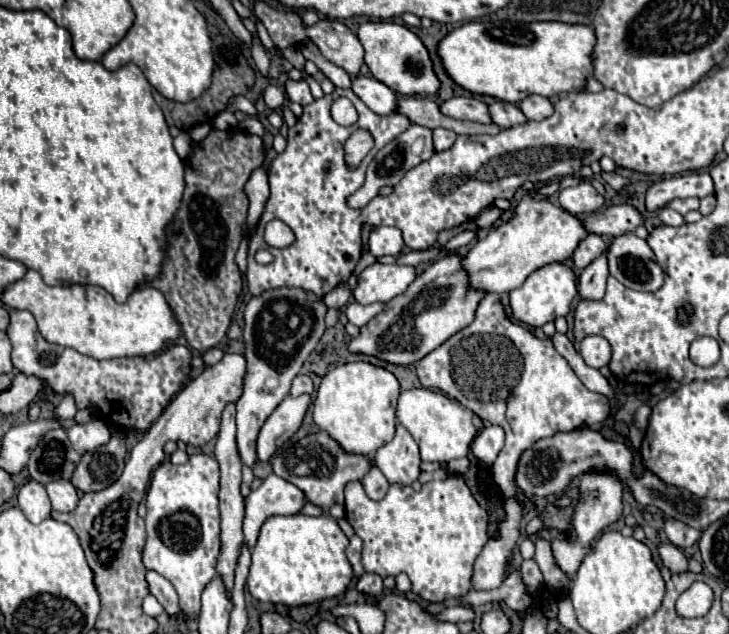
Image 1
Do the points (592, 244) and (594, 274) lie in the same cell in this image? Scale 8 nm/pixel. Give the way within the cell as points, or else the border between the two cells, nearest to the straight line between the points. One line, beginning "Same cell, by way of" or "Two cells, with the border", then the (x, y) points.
Two cells, with the border (581, 269), (587, 268), (594, 260), (596, 260), (596, 258), (598, 258), (598, 256), (603, 255), (603, 253), (607, 251)

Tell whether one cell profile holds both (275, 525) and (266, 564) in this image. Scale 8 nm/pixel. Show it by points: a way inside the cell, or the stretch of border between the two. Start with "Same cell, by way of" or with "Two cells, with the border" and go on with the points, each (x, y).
Same cell, by way of (279, 558)

